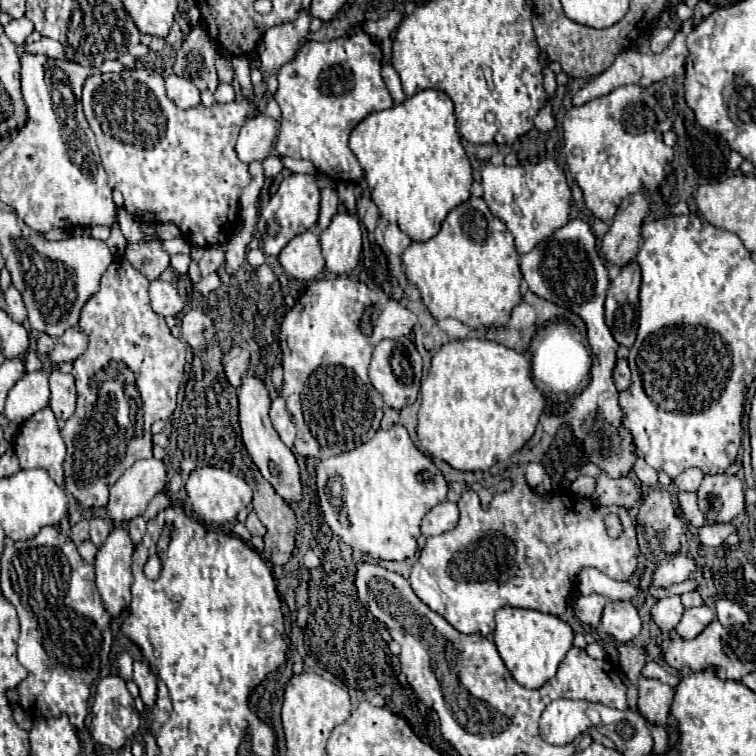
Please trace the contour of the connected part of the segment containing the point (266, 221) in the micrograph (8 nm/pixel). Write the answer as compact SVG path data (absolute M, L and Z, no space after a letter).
M290 174L282 180L278 192L268 200L266 208L260 210L256 230L262 236L264 242L264 254L266 256L278 256L278 252L298 234L312 228L318 220L320 212L320 188L316 186L314 176L308 174Z

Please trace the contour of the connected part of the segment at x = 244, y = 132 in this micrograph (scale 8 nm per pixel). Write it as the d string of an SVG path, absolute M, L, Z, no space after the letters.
M258 114L252 120L248 120L242 126L240 136L236 140L238 158L248 164L254 160L264 160L274 148L276 126L278 126L278 122L264 114Z

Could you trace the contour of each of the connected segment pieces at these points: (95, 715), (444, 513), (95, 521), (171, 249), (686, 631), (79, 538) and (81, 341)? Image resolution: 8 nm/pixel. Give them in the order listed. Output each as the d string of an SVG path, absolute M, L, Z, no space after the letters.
M120 676L102 678L96 686L94 704L92 704L92 736L94 736L94 740L112 750L120 750L128 742L128 738L132 738L132 734L138 730L138 726L140 726L140 716L134 710L134 700L126 688L126 682Z
M442 502L434 506L422 520L422 534L434 536L452 530L458 522L458 508L454 502Z
M98 516L90 518L90 540L96 546L100 546L106 540L108 532L110 532L110 520L108 518L98 518Z
M178 236L178 238L174 238L174 240L164 240L164 250L166 250L170 256L174 256L174 254L178 254L178 252L188 254L188 252L190 252L190 244L188 244L182 236Z
M706 604L698 606L698 608L686 608L684 616L676 628L676 632L682 638L694 638L698 636L712 620L716 618L716 612L712 608L708 608Z
M80 520L76 526L72 526L72 536L74 544L80 544L88 538L88 520Z
M70 328L60 338L54 340L54 348L48 356L48 362L52 366L58 366L62 362L74 362L86 350L86 346L88 346L86 336L80 330Z

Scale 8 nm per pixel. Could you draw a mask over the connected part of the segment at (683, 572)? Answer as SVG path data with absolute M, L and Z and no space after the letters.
M676 554L668 560L662 560L654 572L656 586L670 586L676 582L684 582L696 570L696 562L688 554Z

